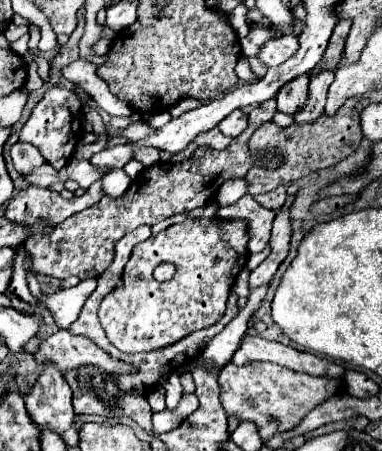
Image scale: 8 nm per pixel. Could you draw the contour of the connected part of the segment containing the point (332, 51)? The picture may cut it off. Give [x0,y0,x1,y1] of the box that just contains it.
[319,19,351,69]

